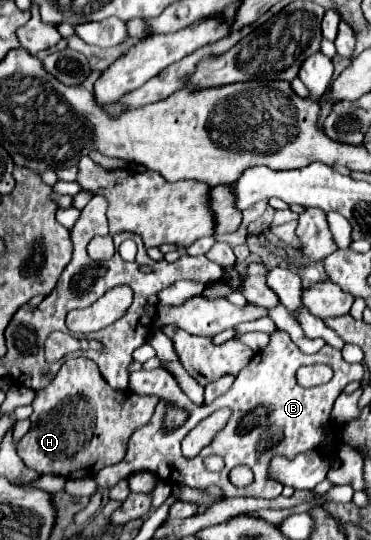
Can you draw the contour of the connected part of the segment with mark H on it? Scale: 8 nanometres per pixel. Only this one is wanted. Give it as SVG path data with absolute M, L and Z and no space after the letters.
M84 356L68 358L54 380L48 384L48 388L36 392L36 398L32 400L34 412L30 416L32 426L30 432L18 442L18 456L28 468L40 474L54 474L64 478L94 478L102 468L112 466L126 456L130 436L152 418L156 402L156 396L138 396L130 390L112 390L108 382L104 382L92 360Z

